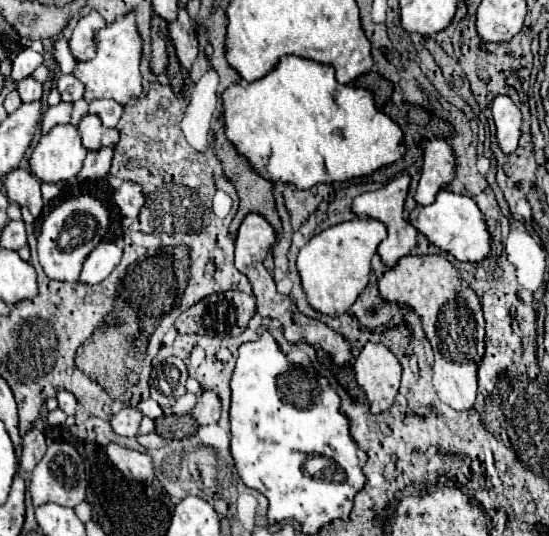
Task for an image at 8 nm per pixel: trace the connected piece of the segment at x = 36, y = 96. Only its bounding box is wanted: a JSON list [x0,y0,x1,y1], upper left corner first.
[16,76,42,102]

